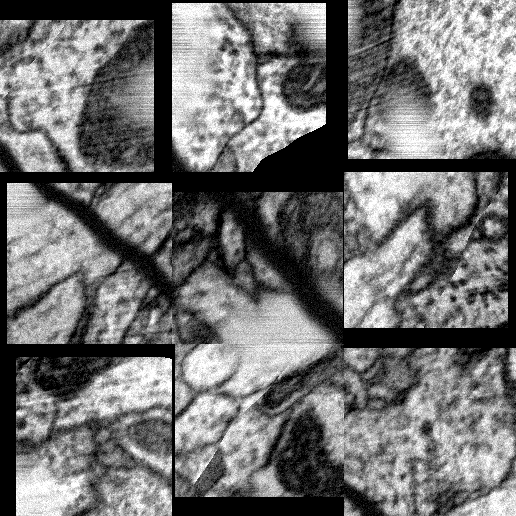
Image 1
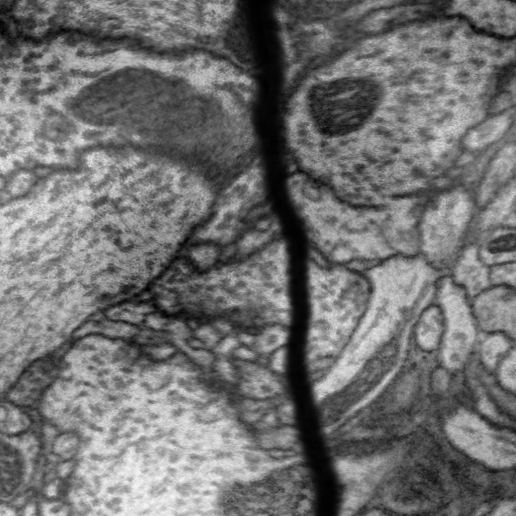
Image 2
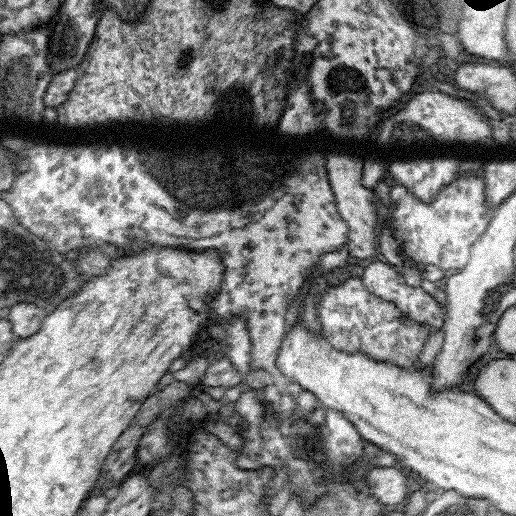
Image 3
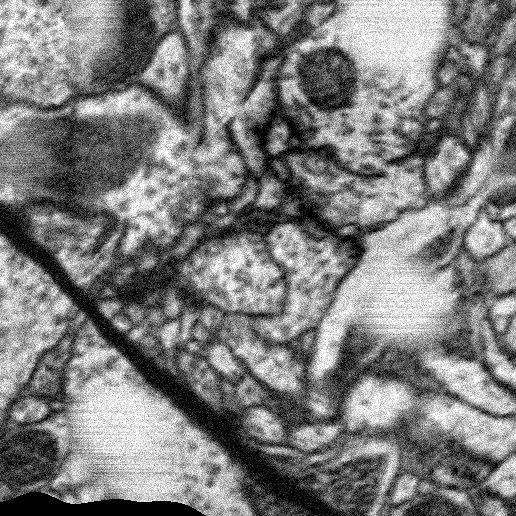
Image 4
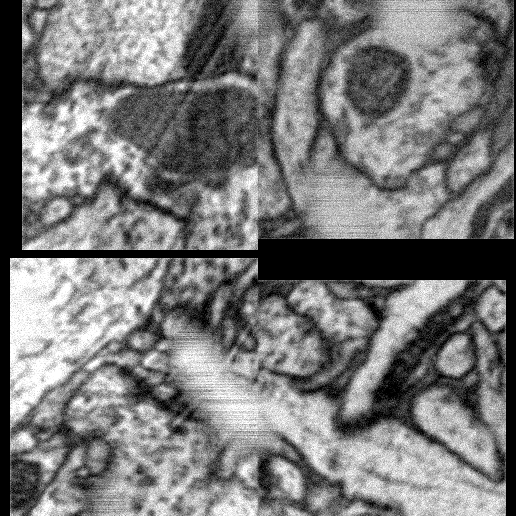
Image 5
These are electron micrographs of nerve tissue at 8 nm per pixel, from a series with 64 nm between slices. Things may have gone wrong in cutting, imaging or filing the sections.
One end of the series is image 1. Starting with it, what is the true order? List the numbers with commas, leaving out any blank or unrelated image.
1, 3, 5, 4, 2

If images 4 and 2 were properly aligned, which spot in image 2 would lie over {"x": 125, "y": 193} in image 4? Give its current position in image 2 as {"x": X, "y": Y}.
{"x": 227, "y": 172}

